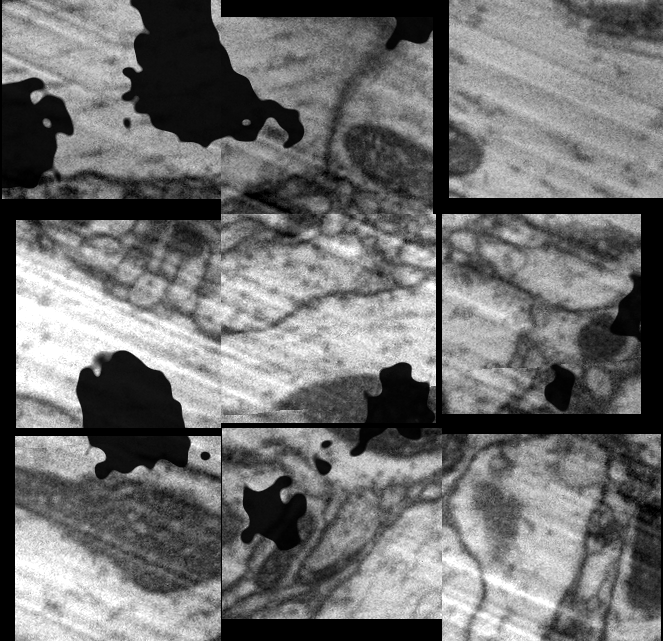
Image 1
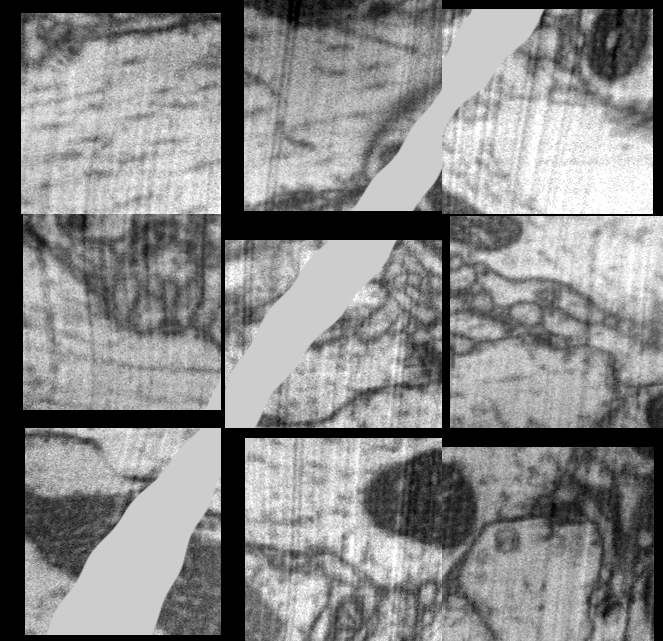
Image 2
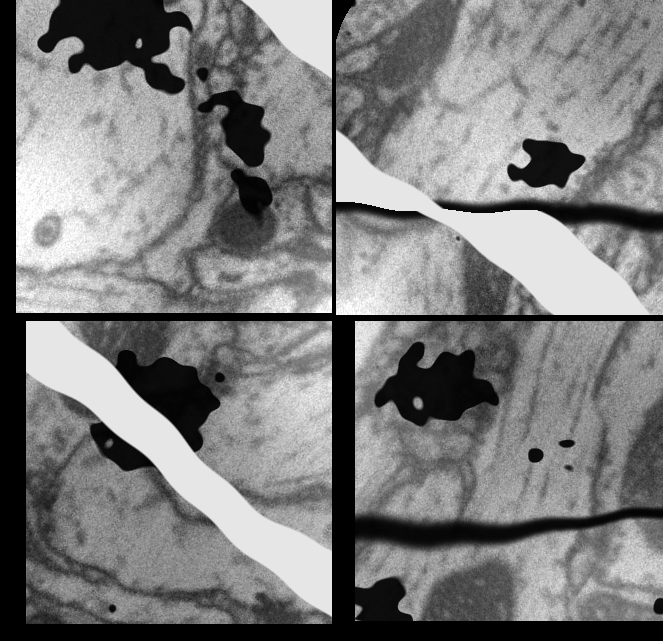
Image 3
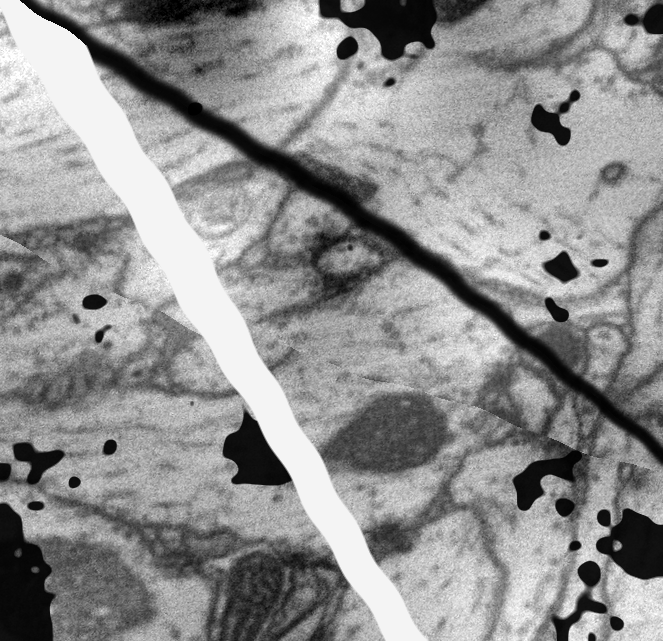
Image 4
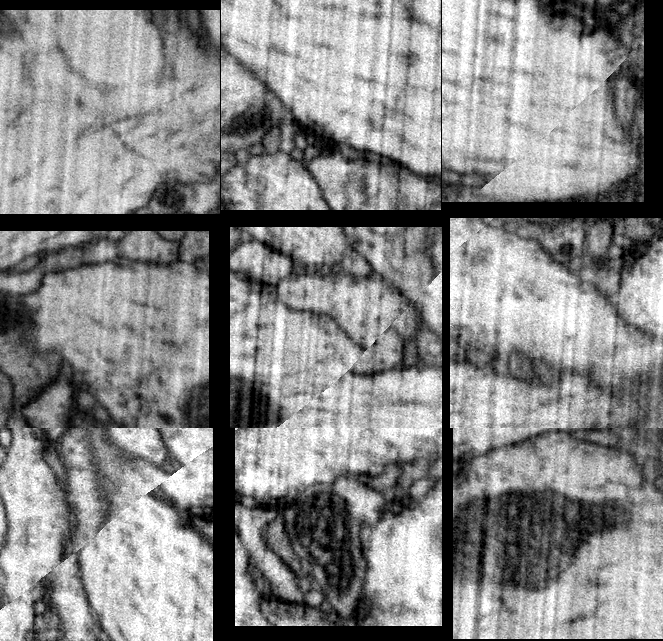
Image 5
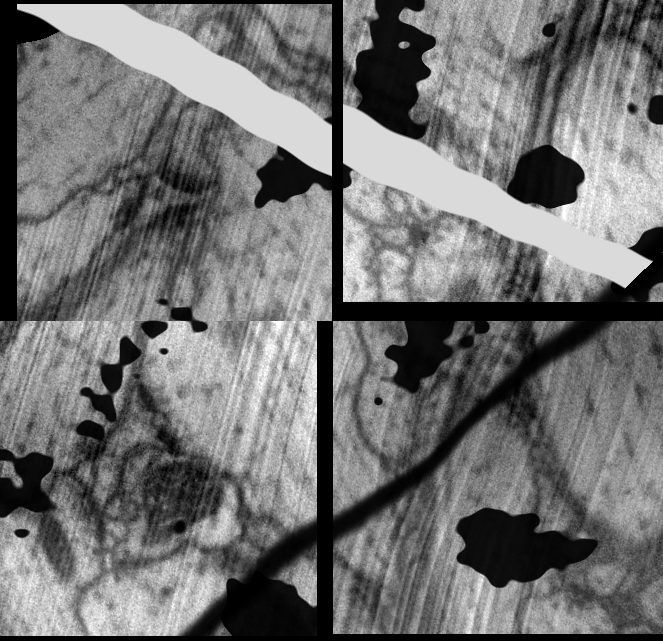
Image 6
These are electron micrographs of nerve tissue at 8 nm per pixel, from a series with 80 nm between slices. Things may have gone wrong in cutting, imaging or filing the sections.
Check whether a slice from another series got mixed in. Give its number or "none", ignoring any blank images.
none

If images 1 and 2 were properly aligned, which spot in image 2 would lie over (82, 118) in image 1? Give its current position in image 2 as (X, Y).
(86, 175)

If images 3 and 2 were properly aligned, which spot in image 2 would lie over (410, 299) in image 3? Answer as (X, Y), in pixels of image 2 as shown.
(515, 168)

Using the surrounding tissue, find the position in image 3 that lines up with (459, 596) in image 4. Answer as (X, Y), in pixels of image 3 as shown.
(238, 471)

